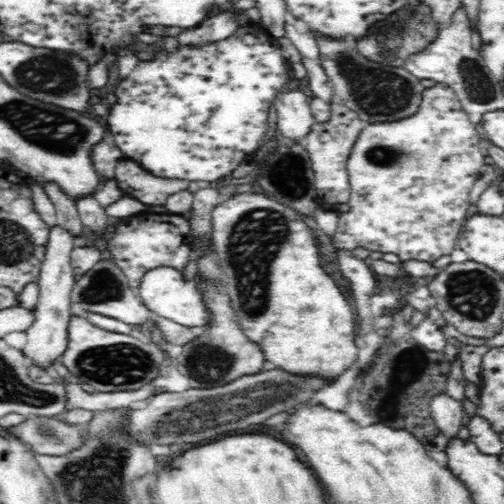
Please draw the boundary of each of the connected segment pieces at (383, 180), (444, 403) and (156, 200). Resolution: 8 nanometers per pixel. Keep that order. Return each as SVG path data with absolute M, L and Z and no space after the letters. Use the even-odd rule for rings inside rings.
M442 83L424 89L420 111L415 115L396 122L366 124L346 160L346 176L350 185L346 203L350 210L338 215L338 226L329 243L332 254L335 254L335 248L338 251L366 248L370 252L392 252L401 261L430 263L450 255L457 247L456 240L471 204L469 194L480 168L485 164L484 157L476 127L468 120L456 93Z
M444 392L434 395L428 408L430 409L432 424L438 428L442 435L446 435L446 439L450 442L454 437L465 433L462 426L462 418L465 412L461 401L453 399Z
M119 160L115 168L115 181L132 198L149 207L165 206L167 198L189 187L186 180L160 178L140 168L134 160Z

